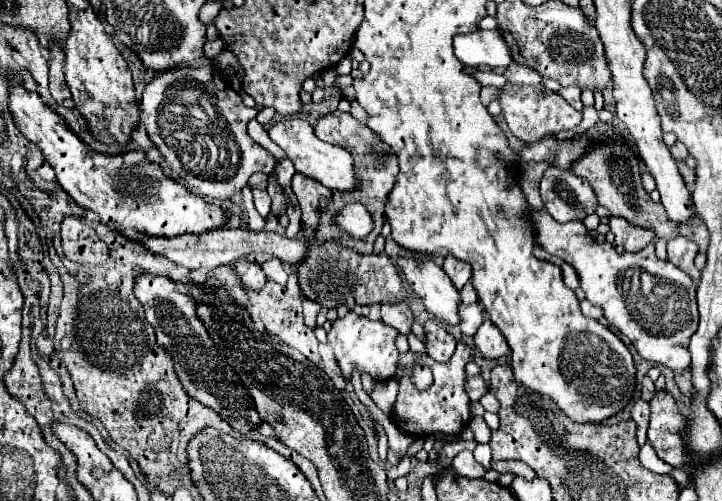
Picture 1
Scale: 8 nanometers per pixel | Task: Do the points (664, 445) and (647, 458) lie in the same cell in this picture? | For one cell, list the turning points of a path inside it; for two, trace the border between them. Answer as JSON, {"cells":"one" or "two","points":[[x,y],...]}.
{"cells":"two","points":[[647,439],[652,442],[656,454],[664,462],[675,467]]}

